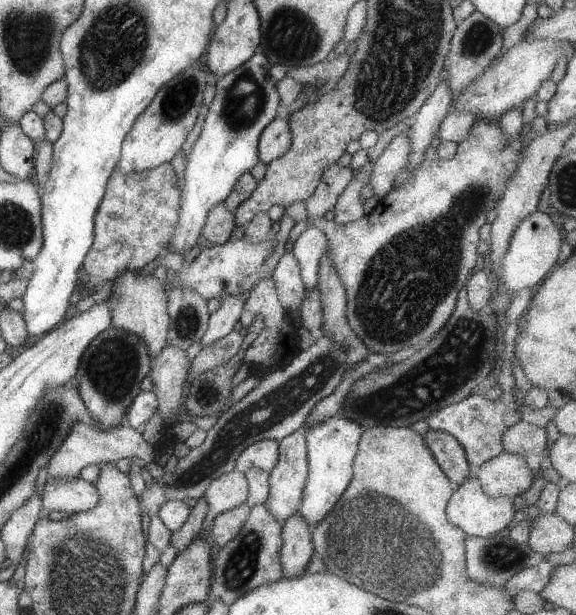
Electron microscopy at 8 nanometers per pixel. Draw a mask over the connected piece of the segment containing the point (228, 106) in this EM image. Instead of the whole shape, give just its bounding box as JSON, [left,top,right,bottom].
[169,51,281,254]

